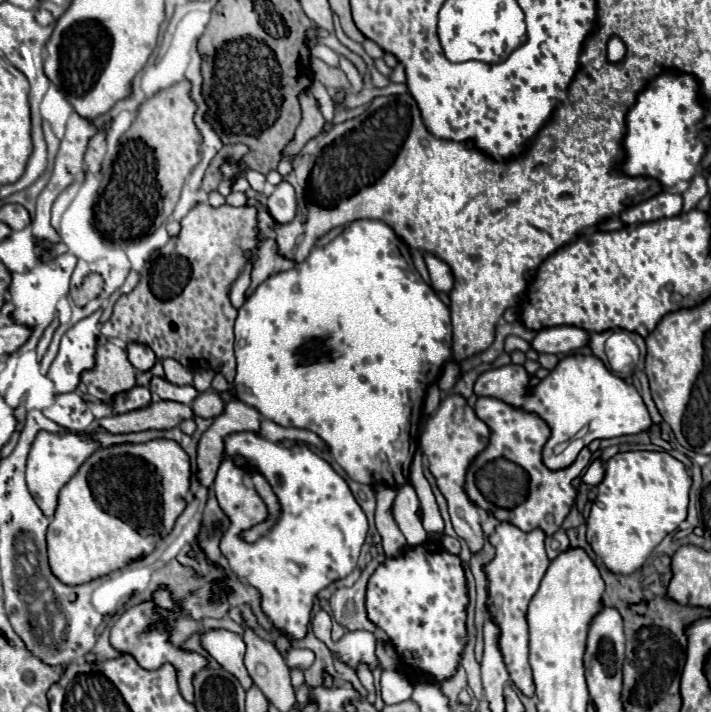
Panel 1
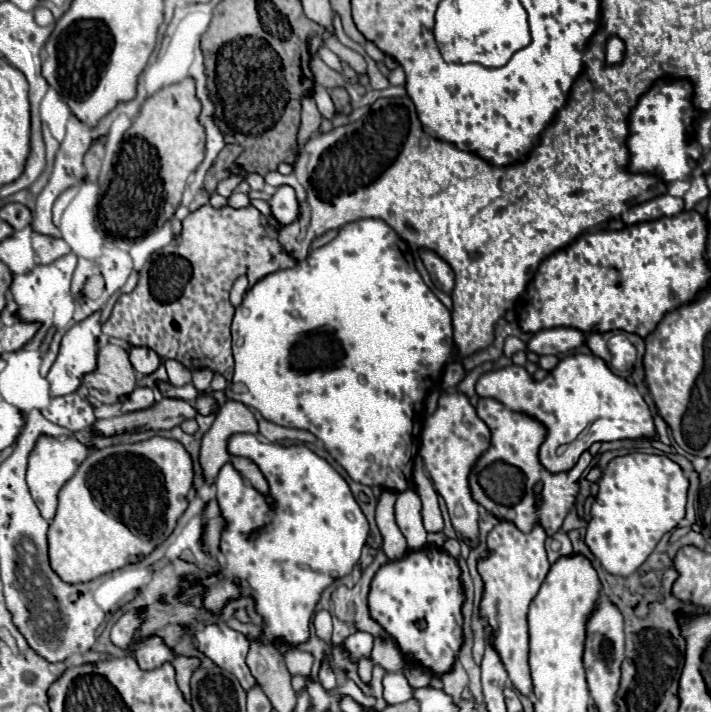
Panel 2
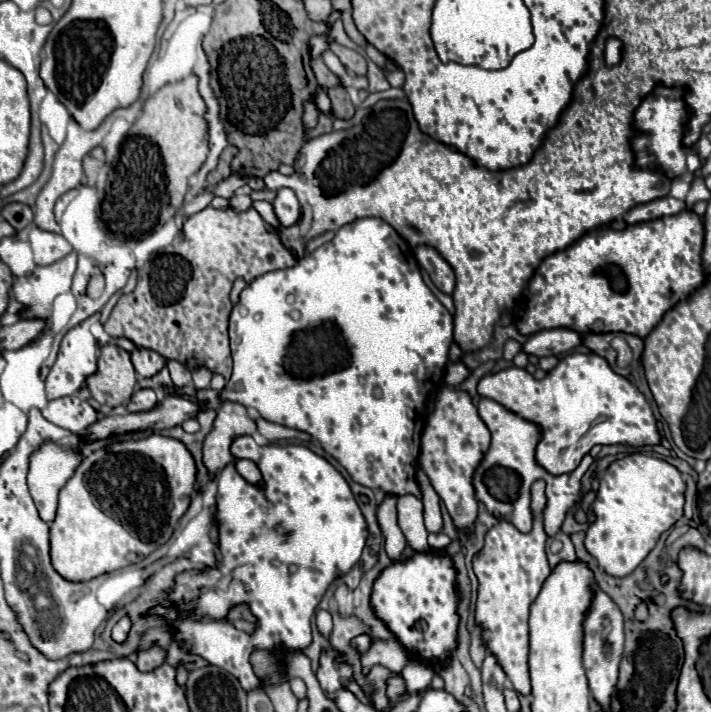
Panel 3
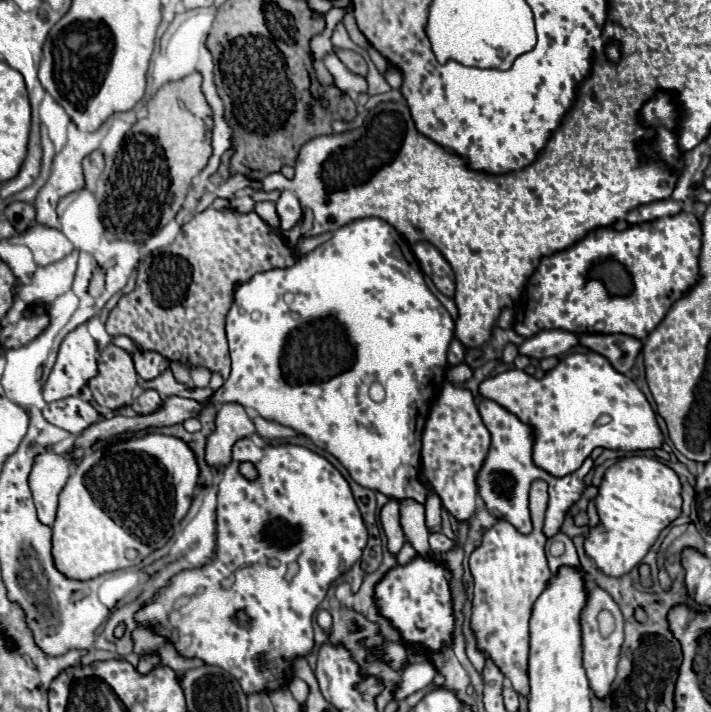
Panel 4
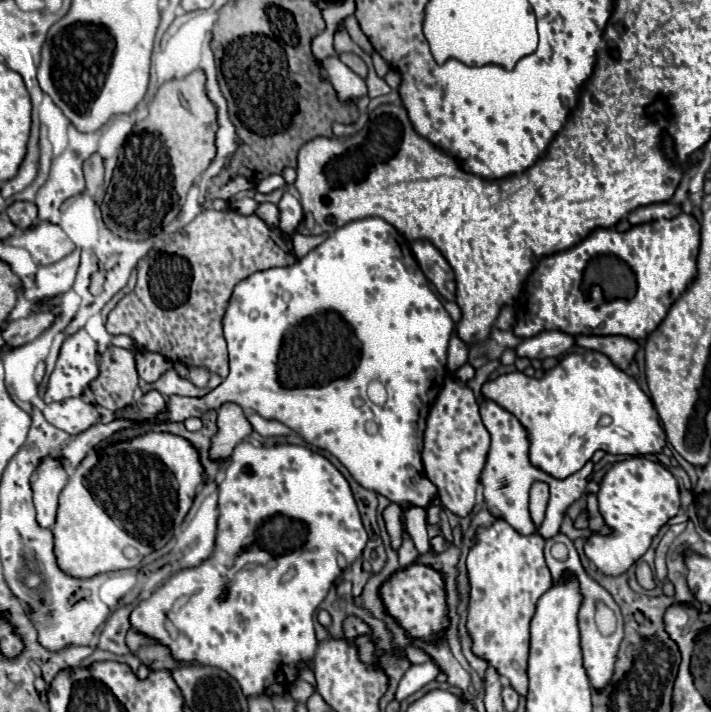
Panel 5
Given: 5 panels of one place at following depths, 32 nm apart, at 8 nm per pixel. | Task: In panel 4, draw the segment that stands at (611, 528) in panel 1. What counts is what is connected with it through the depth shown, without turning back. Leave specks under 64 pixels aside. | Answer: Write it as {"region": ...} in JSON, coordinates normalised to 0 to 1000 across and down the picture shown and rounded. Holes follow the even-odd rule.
{"region":[[[883,640],[852,660],[838,697],[844,736],[830,742],[821,761],[824,778],[855,809],[883,806],[909,781],[925,750],[959,716],[956,674],[934,649],[911,640]]]}

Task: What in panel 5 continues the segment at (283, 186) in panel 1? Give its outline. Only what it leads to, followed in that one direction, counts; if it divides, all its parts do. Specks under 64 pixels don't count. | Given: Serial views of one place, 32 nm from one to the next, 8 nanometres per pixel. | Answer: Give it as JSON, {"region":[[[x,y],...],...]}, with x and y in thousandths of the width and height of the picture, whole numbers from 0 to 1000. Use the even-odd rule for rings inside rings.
{"region":[[[399,270],[397,281],[391,284],[391,292],[394,292],[394,323],[399,329],[416,326],[416,320],[428,309],[428,295],[422,281],[411,270]]]}

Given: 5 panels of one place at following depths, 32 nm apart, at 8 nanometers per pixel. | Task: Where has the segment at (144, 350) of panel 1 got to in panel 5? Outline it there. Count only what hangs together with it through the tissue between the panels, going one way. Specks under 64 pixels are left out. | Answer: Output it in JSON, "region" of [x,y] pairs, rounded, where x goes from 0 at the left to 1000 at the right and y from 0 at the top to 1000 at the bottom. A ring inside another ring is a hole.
{"region":[[[194,492],[191,494],[191,517],[194,517],[194,528],[200,534],[219,537],[239,517],[239,508],[225,497]]]}

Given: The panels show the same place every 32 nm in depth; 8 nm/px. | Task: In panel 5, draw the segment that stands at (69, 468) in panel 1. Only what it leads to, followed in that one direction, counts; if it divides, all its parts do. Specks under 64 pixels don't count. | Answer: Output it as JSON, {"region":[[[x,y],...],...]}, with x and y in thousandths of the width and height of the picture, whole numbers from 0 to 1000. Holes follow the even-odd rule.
{"region":[[[65,643],[53,657],[53,671],[45,680],[51,730],[59,742],[73,742],[79,733],[82,697],[93,683],[93,657],[84,646]]]}

